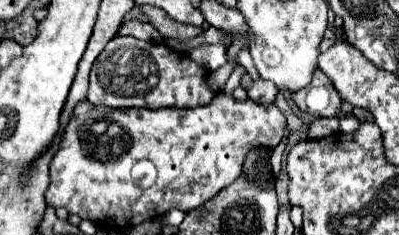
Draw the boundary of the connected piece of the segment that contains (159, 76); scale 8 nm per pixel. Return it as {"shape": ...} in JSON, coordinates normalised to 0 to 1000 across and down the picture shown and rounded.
{"shape":[[[291,153],[281,162],[266,204],[241,247],[231,306],[226,306],[226,383],[221,383],[221,434],[241,451],[276,451],[276,460],[491,460],[531,434],[541,391],[521,357],[521,298],[511,281],[496,281],[471,230],[451,230],[426,213],[411,187],[376,187],[361,170],[346,170],[336,153]]]}

